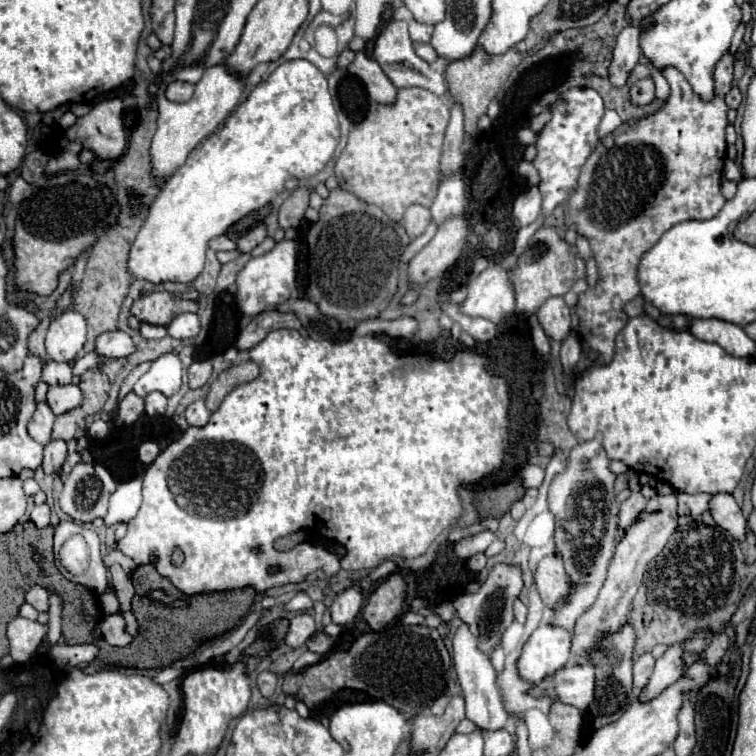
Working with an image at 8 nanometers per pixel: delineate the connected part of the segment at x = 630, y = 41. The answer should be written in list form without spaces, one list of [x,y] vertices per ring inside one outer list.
[[[630,22],[618,36],[618,44],[614,48],[614,60],[610,66],[610,80],[616,86],[622,86],[628,78],[628,72],[634,68],[638,62],[642,48],[640,48],[640,38],[644,34],[642,24]]]

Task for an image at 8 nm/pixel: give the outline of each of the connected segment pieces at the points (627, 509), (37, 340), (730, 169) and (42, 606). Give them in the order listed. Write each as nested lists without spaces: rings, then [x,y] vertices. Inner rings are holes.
[[[628,470],[630,472],[630,490],[632,490],[632,496],[620,504],[620,512],[618,512],[618,518],[620,518],[620,524],[618,524],[618,530],[620,534],[624,536],[624,532],[640,518],[640,514],[646,510],[646,498],[640,494],[640,484],[638,484],[638,474],[634,470]]]
[[[44,314],[42,320],[40,320],[40,324],[38,324],[38,328],[28,338],[30,352],[36,354],[36,356],[42,356],[44,362],[48,362],[48,356],[46,356],[46,350],[44,350],[44,336],[46,336],[46,328],[48,328],[50,320],[52,320],[52,314]]]
[[[726,159],[723,168],[723,179],[740,183],[743,180],[742,171],[733,160]]]
[[[32,586],[26,592],[26,602],[32,604],[38,612],[48,612],[50,604],[48,604],[48,592],[42,586]]]

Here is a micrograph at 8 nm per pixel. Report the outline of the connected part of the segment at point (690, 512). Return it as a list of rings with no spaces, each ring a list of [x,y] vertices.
[[[678,492],[678,514],[680,516],[700,516],[710,510],[710,494],[684,494]]]

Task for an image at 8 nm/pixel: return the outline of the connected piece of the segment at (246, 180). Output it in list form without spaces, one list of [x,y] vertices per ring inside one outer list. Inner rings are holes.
[[[308,60],[284,62],[268,76],[266,82],[258,84],[236,112],[230,114],[224,128],[208,136],[204,144],[196,146],[184,166],[166,180],[150,204],[148,216],[132,244],[128,272],[134,278],[148,280],[152,284],[194,282],[204,268],[208,242],[214,236],[224,234],[240,218],[274,200],[284,190],[284,182],[288,178],[310,178],[318,174],[336,152],[341,154],[342,150],[338,150],[342,140],[340,112],[344,109],[328,87],[327,76]]]

